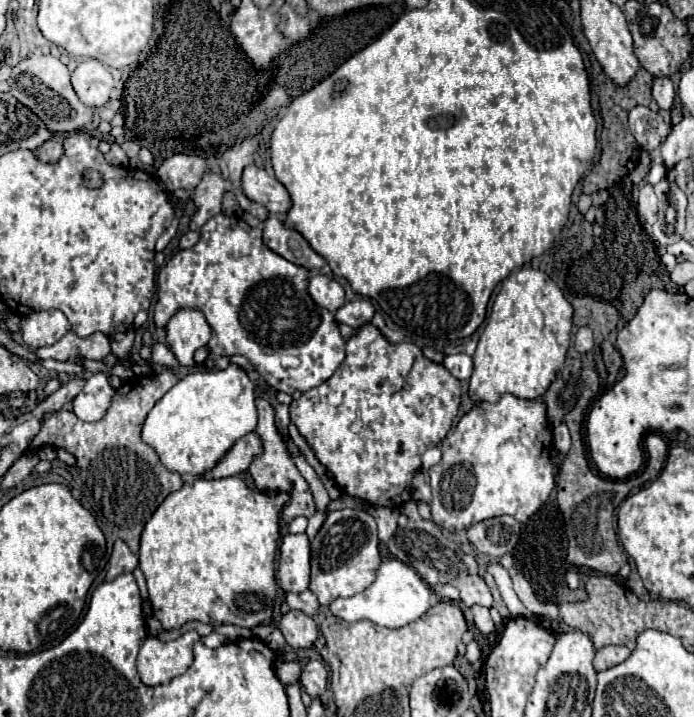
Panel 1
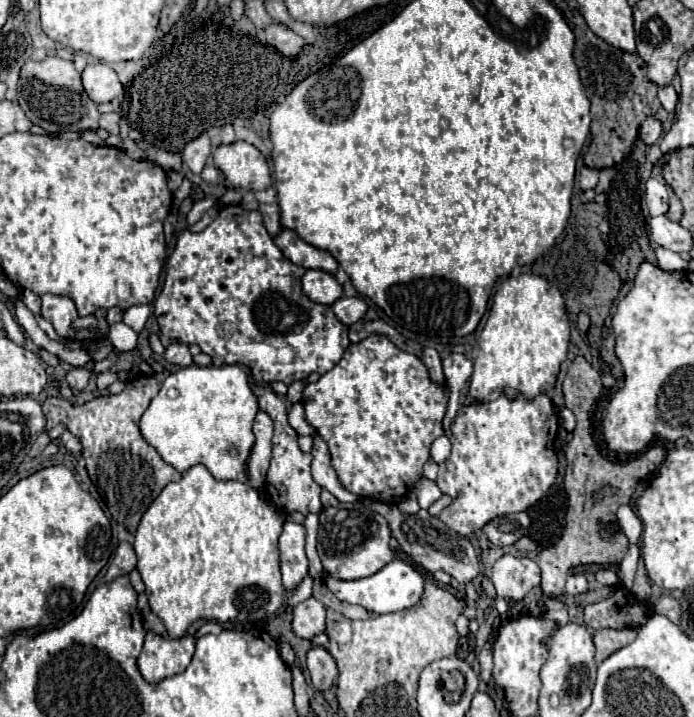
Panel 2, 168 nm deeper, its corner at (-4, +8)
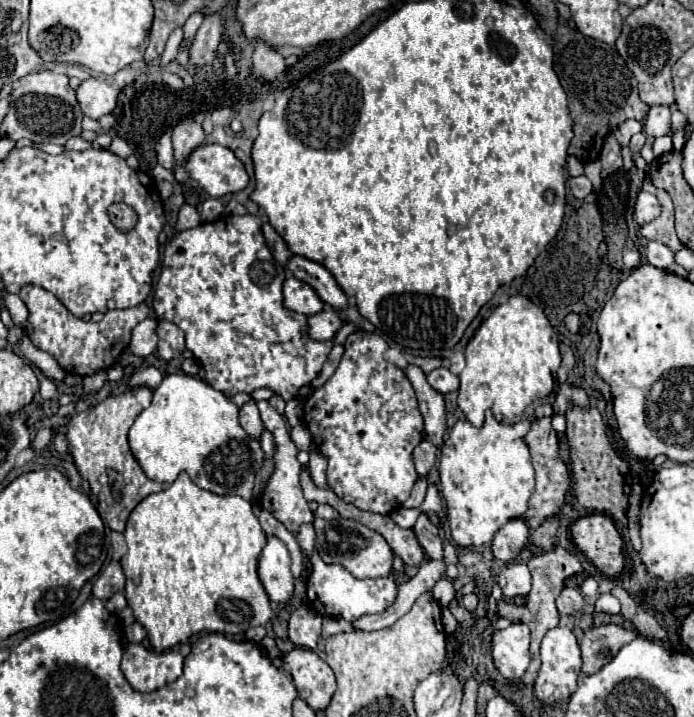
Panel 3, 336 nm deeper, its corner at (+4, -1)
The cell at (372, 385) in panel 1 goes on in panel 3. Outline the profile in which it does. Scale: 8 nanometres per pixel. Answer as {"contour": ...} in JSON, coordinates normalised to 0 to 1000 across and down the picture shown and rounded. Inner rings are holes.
{"contour":[[[535,463],[506,466],[497,477],[497,491],[483,522],[457,541],[448,555],[437,563],[437,586],[445,597],[454,622],[471,639],[471,675],[474,681],[497,700],[543,714],[563,717],[578,709],[578,703],[589,695],[589,686],[601,669],[595,628],[610,614],[610,580],[601,566],[601,555],[595,538],[584,519],[555,502],[558,477]]]}

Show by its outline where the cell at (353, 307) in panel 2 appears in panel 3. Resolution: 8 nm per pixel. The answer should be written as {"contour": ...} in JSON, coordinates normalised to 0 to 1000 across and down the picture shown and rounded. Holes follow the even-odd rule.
{"contour":[[[480,430],[463,432],[460,438],[445,441],[445,466],[454,474],[474,474],[486,466],[486,460],[494,455],[494,446]]]}

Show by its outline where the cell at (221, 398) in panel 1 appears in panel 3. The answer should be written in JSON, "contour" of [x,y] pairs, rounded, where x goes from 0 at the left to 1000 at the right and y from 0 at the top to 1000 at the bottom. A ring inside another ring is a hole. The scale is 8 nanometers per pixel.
{"contour":[[[238,524],[220,547],[218,566],[189,594],[186,622],[206,658],[223,672],[246,675],[258,658],[269,658],[293,683],[307,689],[344,689],[365,700],[367,661],[379,647],[376,619],[362,614],[347,597],[341,563],[287,524]]]}

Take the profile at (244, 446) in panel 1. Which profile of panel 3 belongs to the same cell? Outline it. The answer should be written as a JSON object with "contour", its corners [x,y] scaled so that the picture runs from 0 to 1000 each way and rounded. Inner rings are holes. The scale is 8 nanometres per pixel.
{"contour":[[[359,561],[353,563],[347,572],[344,572],[344,586],[347,586],[347,594],[350,600],[370,616],[376,616],[376,605],[382,600],[379,594],[379,586],[373,583],[373,575],[370,575],[370,566],[367,561]]]}

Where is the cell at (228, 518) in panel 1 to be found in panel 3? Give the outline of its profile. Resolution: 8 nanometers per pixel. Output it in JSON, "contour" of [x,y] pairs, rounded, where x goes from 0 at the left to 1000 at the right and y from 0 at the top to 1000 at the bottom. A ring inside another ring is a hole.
{"contour":[[[264,658],[238,683],[218,689],[197,703],[183,725],[180,753],[183,770],[174,778],[174,789],[183,803],[180,831],[197,868],[212,879],[223,909],[264,898],[287,881],[347,884],[390,865],[390,837],[370,801],[373,770],[382,762],[382,742],[367,722],[362,703],[347,692],[316,692],[298,686],[281,678]]]}

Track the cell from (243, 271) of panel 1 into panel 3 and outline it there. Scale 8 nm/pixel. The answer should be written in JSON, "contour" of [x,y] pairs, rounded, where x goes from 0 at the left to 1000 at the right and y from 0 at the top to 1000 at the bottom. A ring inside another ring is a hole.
{"contour":[[[330,298],[330,301],[321,301],[310,310],[287,312],[284,318],[264,321],[238,343],[235,374],[232,374],[232,385],[229,385],[223,410],[220,410],[220,438],[223,438],[226,446],[249,449],[267,463],[267,485],[275,488],[278,497],[290,505],[290,510],[298,519],[298,533],[304,538],[310,538],[310,544],[318,544],[330,552],[339,552],[344,547],[362,550],[370,541],[388,541],[396,550],[402,550],[408,558],[419,558],[431,547],[434,538],[445,536],[463,519],[463,510],[468,508],[468,502],[471,502],[471,497],[480,485],[480,474],[454,477],[445,469],[445,460],[442,460],[442,441],[439,438],[425,438],[425,435],[419,435],[408,427],[408,393],[411,393],[411,374],[402,371],[402,365],[396,365],[396,360],[390,357],[390,351],[382,340],[382,332],[379,332],[379,324],[376,324],[376,304],[365,301],[365,298],[353,298],[353,301],[333,301]]]}

